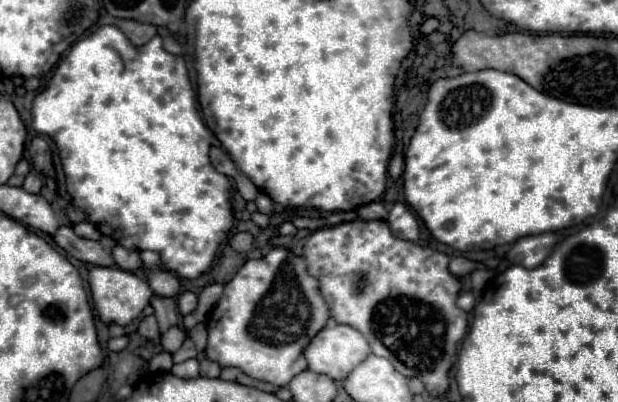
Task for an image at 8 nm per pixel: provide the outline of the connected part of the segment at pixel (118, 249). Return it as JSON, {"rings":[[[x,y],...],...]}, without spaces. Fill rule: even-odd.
{"rings":[[[115,245],[113,247],[113,259],[115,259],[115,265],[121,267],[121,269],[127,269],[127,271],[135,271],[141,267],[141,259],[139,259],[139,253],[137,251],[129,251],[121,245]]]}

